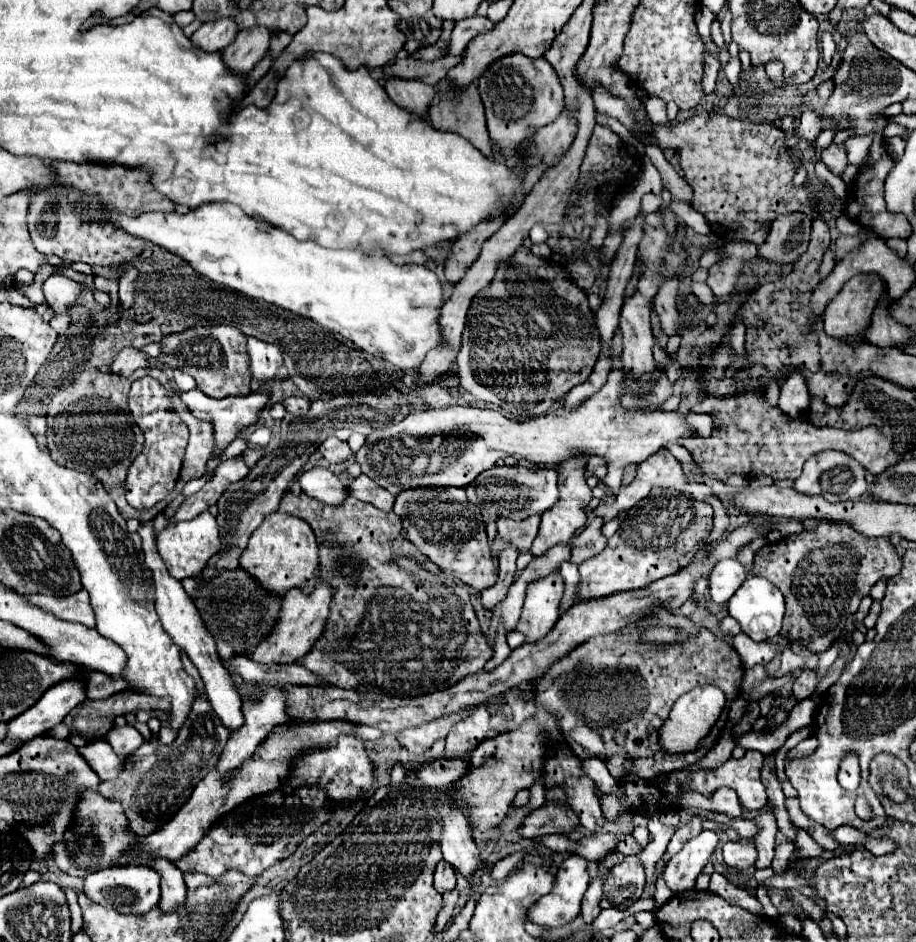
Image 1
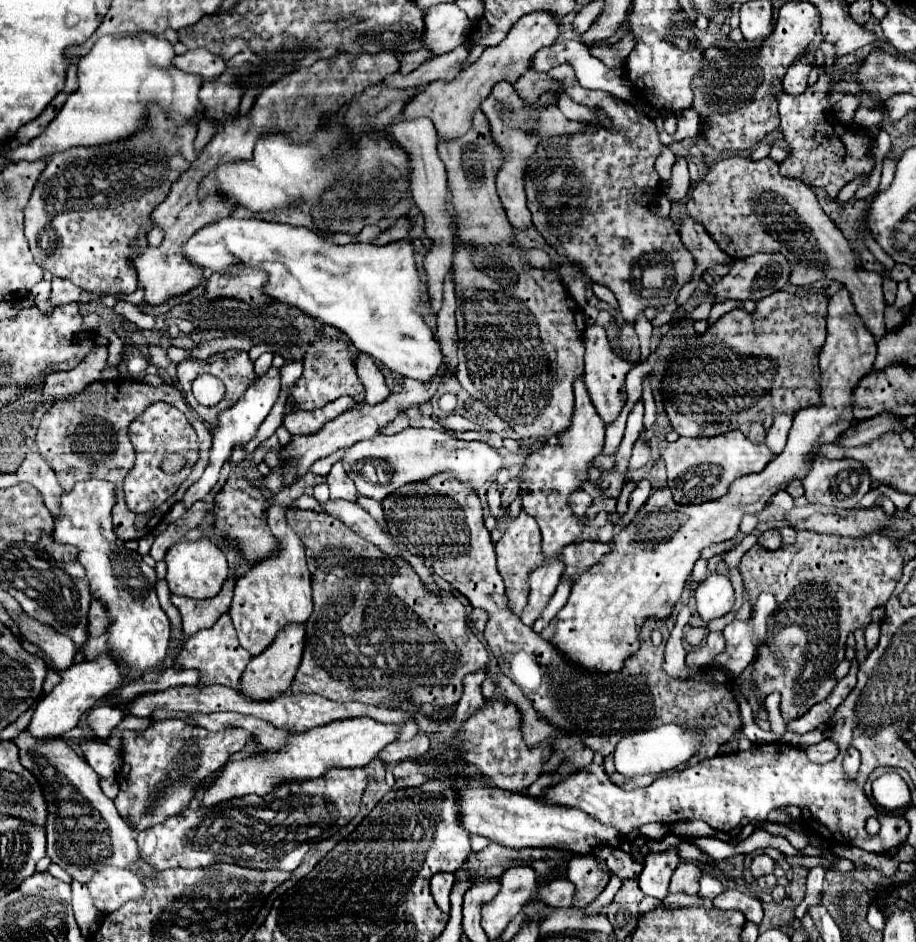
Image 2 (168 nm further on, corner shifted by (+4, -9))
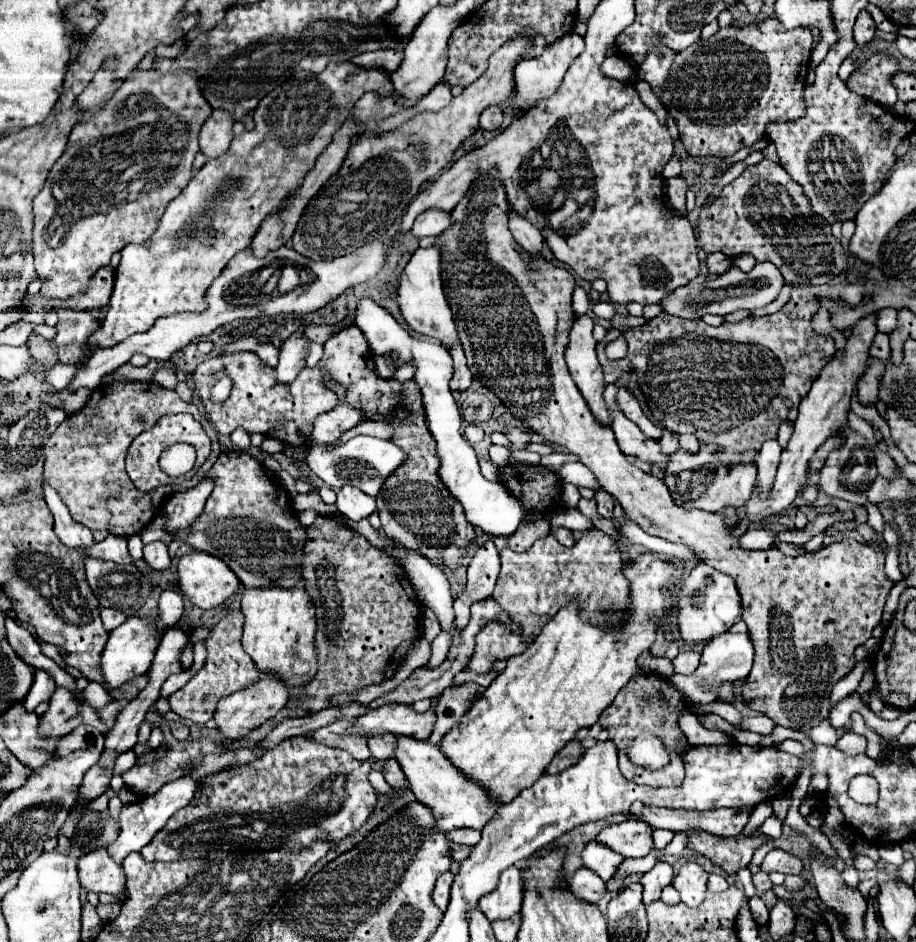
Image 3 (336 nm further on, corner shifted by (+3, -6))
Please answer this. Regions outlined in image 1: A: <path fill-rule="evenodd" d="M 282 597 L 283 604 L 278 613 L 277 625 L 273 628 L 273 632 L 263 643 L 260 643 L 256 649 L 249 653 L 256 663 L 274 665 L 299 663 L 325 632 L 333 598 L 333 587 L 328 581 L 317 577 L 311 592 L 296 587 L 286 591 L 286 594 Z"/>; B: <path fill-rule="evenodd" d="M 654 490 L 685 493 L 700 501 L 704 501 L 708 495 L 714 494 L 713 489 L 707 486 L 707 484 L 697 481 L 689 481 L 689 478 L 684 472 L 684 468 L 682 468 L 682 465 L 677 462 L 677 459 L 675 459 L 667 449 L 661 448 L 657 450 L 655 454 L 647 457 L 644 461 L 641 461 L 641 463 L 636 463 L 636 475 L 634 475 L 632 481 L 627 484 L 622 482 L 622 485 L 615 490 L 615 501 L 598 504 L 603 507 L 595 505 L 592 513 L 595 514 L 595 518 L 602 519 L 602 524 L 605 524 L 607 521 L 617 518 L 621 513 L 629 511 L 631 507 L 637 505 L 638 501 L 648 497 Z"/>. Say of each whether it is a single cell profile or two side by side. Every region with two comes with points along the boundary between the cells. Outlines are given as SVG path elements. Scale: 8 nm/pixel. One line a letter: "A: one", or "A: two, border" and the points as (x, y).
A: one
B: one

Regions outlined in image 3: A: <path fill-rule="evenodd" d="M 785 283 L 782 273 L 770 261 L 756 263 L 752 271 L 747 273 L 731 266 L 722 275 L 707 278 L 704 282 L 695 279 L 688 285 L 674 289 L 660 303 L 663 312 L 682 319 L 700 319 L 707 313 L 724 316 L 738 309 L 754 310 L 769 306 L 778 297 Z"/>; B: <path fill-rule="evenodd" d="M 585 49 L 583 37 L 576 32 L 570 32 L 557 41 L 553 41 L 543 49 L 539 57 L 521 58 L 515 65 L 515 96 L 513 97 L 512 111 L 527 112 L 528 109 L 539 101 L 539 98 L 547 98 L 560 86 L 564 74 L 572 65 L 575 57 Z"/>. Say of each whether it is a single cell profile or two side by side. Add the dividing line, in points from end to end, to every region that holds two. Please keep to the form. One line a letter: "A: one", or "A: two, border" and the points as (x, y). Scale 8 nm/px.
A: one
B: one

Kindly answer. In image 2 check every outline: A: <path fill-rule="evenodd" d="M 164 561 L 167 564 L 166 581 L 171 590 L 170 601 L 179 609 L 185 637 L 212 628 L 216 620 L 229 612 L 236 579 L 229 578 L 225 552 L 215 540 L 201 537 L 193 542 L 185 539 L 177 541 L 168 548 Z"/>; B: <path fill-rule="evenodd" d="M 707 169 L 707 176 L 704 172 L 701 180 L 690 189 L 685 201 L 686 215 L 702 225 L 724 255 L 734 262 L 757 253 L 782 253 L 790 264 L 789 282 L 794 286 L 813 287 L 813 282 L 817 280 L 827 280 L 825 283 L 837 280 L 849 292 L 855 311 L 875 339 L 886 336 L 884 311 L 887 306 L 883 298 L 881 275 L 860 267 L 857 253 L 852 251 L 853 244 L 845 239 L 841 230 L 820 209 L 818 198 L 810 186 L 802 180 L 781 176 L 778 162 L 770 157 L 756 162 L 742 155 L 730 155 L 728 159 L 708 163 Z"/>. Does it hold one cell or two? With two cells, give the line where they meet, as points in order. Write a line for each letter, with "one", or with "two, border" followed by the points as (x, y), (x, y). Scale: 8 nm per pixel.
A: two, border (229, 578), (222, 584), (218, 592), (208, 598), (194, 599), (185, 595), (171, 593)
B: one

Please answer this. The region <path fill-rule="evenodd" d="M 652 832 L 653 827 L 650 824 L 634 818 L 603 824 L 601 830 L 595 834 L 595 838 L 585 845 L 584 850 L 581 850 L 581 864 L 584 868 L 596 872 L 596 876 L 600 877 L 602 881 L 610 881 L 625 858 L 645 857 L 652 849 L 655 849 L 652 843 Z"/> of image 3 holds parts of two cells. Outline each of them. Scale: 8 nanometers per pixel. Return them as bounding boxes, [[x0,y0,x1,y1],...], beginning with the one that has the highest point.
[[594,818,655,858],[581,839,624,882]]

